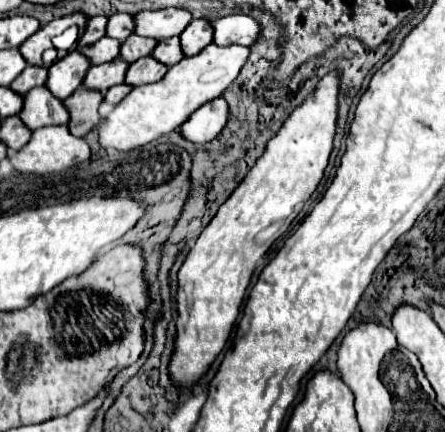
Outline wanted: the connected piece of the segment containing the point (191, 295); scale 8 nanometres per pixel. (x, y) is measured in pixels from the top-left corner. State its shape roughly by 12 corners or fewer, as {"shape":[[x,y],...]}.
{"shape":[[339,76],[267,144],[177,272],[169,374],[225,348],[257,260],[323,178]]}

